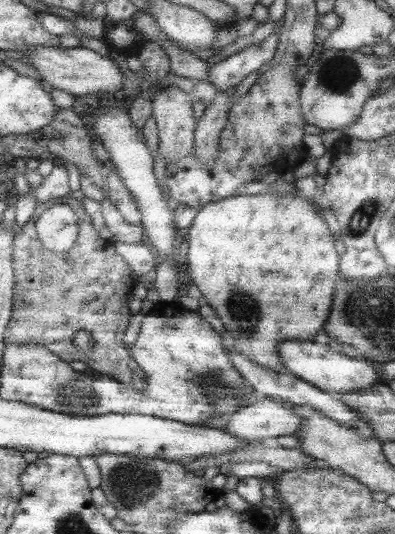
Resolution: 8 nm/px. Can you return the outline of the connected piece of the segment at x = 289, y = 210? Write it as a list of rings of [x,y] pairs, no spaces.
[[[295,188],[292,193],[279,197],[271,193],[231,195],[204,204],[183,235],[189,244],[186,260],[188,278],[201,291],[202,301],[217,312],[227,334],[233,338],[234,350],[263,368],[287,372],[280,361],[279,344],[287,340],[313,341],[317,334],[323,332],[331,310],[335,280],[339,278],[339,254],[335,252],[331,232],[319,218],[317,210]]]

